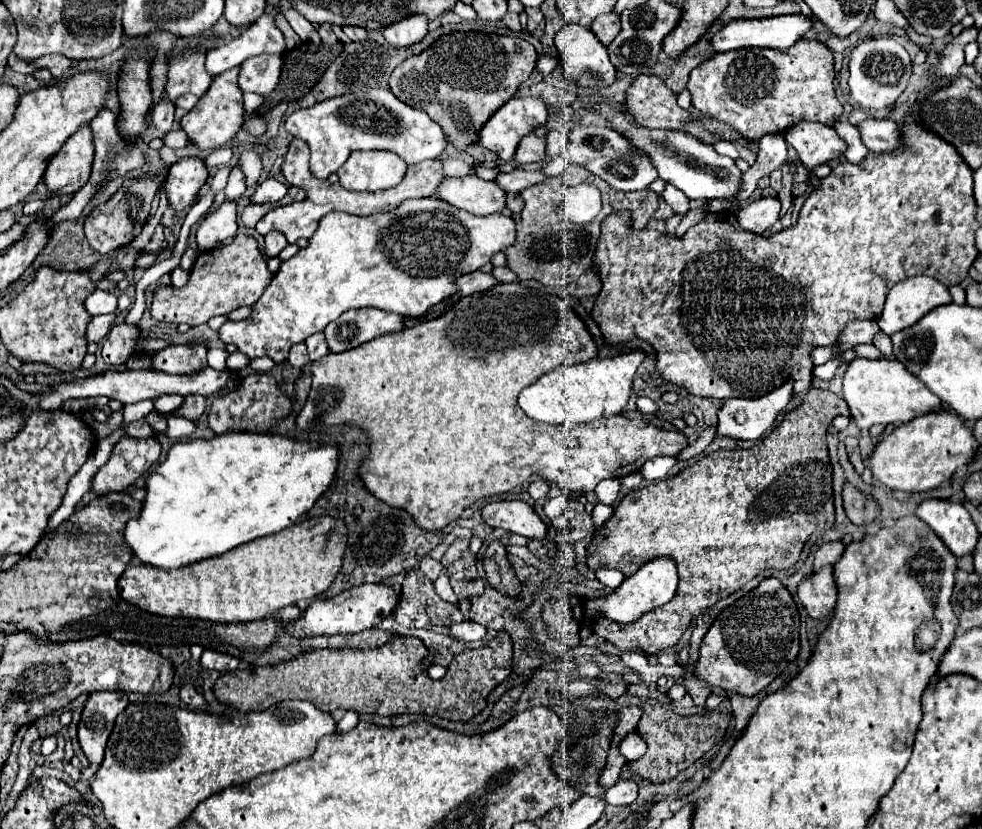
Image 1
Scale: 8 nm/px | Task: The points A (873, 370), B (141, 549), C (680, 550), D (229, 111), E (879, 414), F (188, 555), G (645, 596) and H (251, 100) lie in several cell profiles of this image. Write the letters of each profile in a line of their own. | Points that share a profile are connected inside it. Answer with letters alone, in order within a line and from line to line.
A E
B F
C
D
G
H

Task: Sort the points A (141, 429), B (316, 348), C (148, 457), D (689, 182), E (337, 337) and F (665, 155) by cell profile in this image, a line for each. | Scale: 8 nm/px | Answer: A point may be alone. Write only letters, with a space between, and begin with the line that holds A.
A
B
C
D F
E

